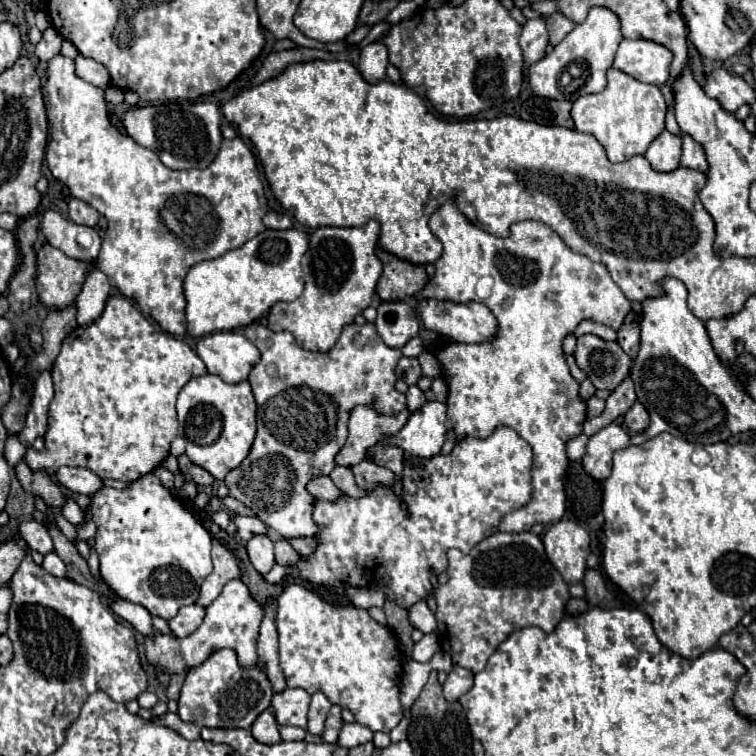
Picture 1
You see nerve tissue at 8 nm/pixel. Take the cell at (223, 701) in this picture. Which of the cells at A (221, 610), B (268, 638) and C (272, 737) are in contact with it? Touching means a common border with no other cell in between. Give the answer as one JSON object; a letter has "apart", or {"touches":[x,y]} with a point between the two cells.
{"A":{"touches":[220,649]},"B":{"touches":[268,677]},"C":{"touches":[258,715]}}

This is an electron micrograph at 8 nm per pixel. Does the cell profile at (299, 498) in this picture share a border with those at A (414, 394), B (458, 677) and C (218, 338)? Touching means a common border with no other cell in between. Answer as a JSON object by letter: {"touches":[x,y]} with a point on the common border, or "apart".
{"A":{"touches":[405,401]},"B":"apart","C":{"touches":[257,349]}}

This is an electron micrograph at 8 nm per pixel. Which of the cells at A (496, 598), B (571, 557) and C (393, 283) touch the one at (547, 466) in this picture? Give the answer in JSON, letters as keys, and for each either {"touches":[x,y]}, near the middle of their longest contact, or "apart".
{"A":{"touches":[513,533]},"B":{"touches":[555,522]},"C":{"touches":[424,287]}}

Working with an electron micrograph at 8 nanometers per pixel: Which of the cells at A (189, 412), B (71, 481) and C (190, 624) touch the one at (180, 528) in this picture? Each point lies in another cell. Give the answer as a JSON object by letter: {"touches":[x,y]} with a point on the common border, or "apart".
{"A":"apart","B":{"touches":[98,492]},"C":{"touches":[180,609]}}

